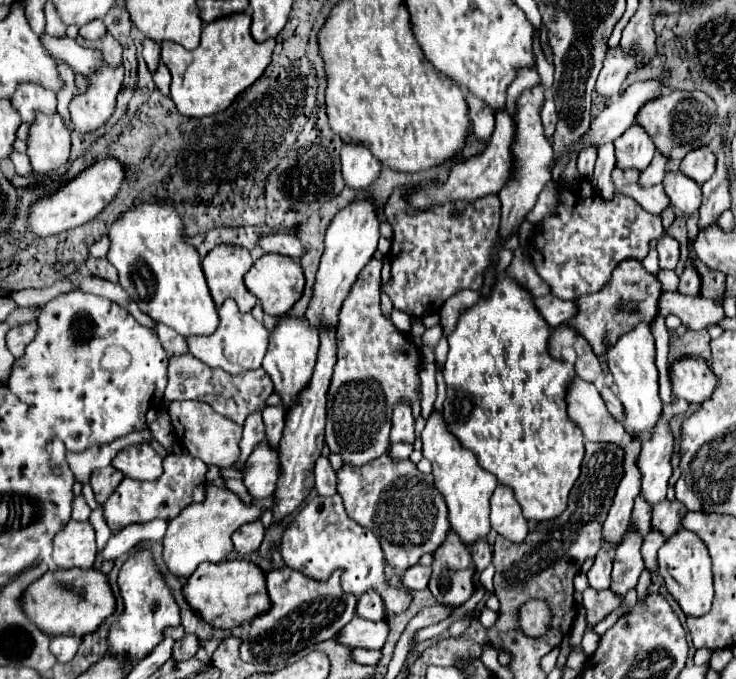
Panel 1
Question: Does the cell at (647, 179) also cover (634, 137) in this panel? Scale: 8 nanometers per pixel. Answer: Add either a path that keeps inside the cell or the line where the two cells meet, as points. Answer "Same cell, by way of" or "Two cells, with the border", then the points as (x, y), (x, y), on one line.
Two cells, with the border (639, 172), (643, 172), (650, 165), (650, 162), (652, 161), (652, 158), (655, 156), (655, 153), (657, 151)

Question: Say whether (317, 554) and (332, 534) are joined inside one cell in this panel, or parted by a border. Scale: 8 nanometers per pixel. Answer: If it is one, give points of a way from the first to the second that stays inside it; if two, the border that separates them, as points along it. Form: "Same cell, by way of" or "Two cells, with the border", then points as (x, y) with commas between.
Same cell, by way of (330, 544)

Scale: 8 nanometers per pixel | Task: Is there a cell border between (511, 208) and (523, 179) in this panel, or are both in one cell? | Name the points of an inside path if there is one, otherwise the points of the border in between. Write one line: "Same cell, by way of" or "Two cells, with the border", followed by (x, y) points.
Same cell, by way of (514, 210)

